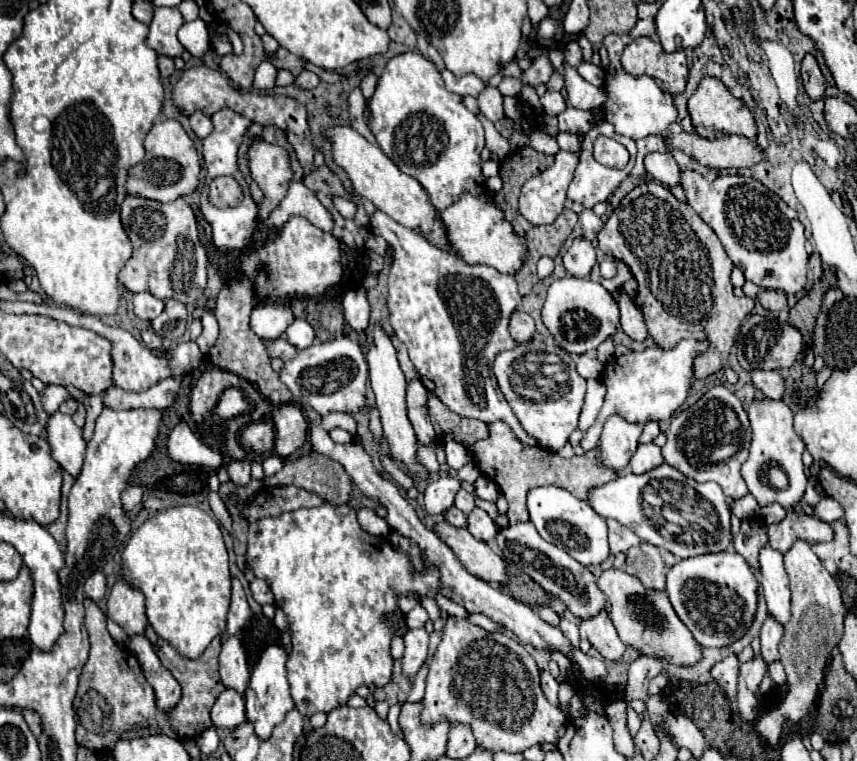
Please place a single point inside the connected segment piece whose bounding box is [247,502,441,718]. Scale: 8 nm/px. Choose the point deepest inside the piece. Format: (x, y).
(339, 585)

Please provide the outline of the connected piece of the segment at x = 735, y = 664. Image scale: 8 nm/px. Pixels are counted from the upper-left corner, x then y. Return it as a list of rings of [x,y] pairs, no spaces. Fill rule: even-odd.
[[[729,654],[723,660],[719,660],[713,668],[711,668],[711,676],[717,684],[721,684],[725,688],[725,694],[729,698],[729,702],[735,702],[735,694],[737,694],[737,676],[739,676],[739,660],[737,654]]]

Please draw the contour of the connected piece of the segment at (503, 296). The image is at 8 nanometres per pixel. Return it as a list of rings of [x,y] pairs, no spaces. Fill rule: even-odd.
[[[375,212],[371,218],[371,226],[375,234],[381,234],[387,244],[393,248],[393,264],[389,272],[389,314],[391,314],[391,326],[395,336],[405,342],[409,350],[409,358],[415,364],[421,382],[427,380],[433,384],[433,394],[455,414],[463,418],[477,418],[485,424],[493,424],[497,420],[507,422],[515,436],[525,446],[537,446],[535,438],[531,438],[521,424],[517,422],[511,406],[503,398],[495,374],[491,370],[491,364],[495,360],[495,354],[501,350],[511,350],[515,346],[513,338],[509,336],[509,316],[521,302],[521,294],[517,292],[517,282],[509,274],[501,274],[499,270],[483,264],[467,264],[459,256],[439,250],[431,246],[421,234],[397,224],[393,218],[389,218],[383,212]]]

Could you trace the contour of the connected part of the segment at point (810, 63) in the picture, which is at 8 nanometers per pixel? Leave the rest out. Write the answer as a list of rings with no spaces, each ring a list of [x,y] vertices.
[[[805,54],[803,64],[801,64],[801,78],[805,84],[807,94],[811,96],[811,100],[817,100],[823,96],[825,92],[825,76],[819,68],[819,62],[813,54]]]

